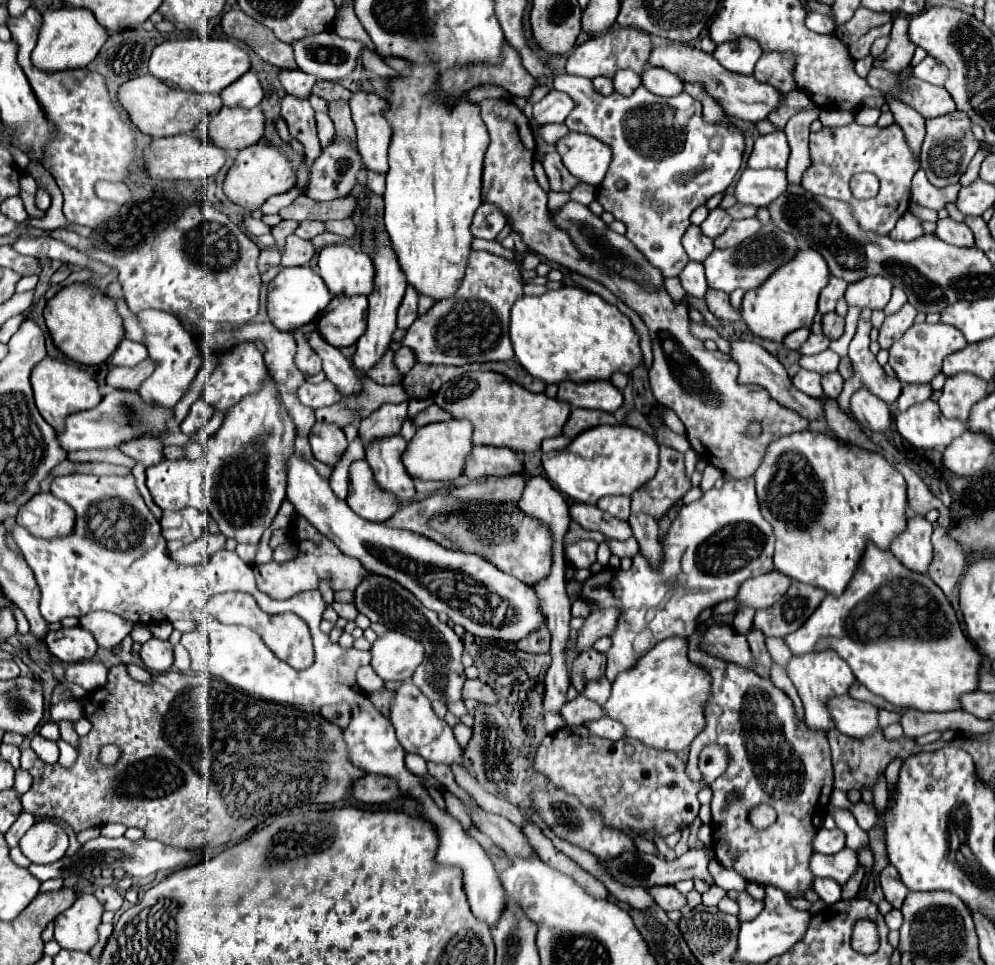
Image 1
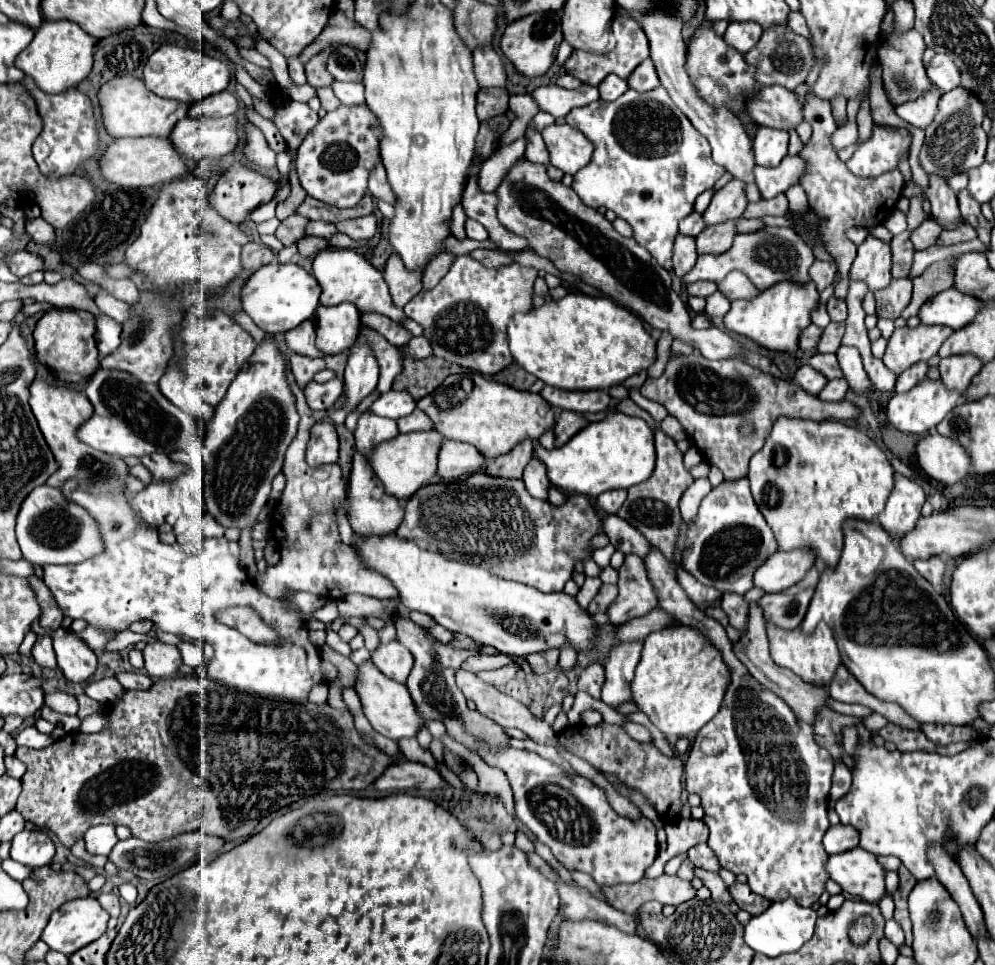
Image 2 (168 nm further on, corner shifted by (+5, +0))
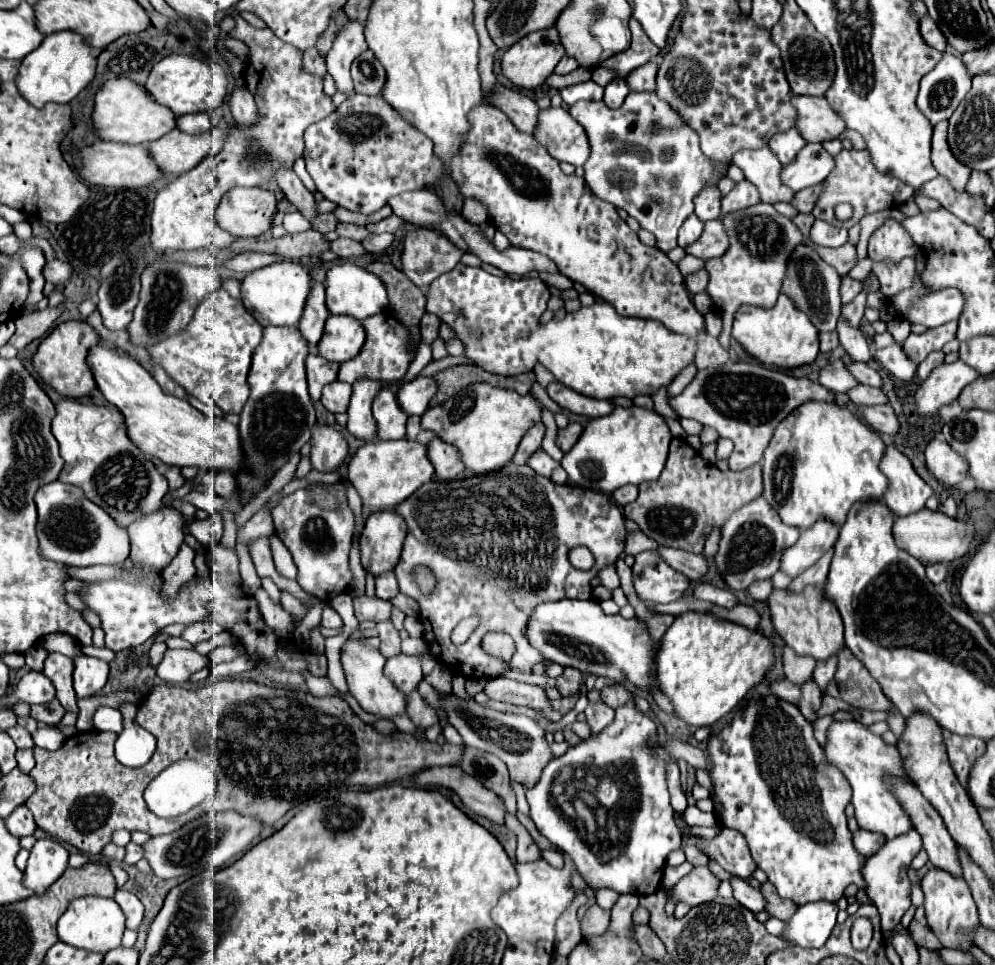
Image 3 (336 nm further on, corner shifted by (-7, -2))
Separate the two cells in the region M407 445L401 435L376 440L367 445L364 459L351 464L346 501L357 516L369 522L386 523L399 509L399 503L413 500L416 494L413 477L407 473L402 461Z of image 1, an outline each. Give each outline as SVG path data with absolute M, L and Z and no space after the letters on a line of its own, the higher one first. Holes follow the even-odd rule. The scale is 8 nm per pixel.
M395 435L368 444L364 456L378 488L392 495L398 503L413 500L416 494L413 477L407 473L402 461L407 445L401 435Z
M367 459L351 464L348 493L349 508L369 522L386 523L399 509L398 500L378 488Z

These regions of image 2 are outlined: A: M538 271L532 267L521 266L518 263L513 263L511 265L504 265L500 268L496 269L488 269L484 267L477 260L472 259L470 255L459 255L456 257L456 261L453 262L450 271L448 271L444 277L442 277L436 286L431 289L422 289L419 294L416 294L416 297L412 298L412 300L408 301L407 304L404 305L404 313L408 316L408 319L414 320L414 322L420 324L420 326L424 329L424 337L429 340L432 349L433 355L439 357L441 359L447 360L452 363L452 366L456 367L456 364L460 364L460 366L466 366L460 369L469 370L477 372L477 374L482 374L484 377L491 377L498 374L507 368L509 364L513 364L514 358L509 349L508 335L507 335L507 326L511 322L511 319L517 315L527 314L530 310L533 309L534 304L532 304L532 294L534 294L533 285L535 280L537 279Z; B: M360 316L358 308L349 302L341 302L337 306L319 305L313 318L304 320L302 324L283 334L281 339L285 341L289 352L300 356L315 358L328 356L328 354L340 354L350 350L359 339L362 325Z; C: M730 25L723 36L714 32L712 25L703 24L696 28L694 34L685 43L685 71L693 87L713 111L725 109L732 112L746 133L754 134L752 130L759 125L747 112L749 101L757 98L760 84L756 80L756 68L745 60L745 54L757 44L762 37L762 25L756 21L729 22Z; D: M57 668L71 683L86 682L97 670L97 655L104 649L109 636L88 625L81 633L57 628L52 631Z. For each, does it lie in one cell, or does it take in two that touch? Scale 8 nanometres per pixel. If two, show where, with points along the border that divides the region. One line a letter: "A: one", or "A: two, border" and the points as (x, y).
A: one
B: two, border (313, 318), (314, 345), (323, 356)
C: two, border (723, 36), (728, 43), (744, 55)
D: two, border (77, 634), (87, 645), (97, 654)

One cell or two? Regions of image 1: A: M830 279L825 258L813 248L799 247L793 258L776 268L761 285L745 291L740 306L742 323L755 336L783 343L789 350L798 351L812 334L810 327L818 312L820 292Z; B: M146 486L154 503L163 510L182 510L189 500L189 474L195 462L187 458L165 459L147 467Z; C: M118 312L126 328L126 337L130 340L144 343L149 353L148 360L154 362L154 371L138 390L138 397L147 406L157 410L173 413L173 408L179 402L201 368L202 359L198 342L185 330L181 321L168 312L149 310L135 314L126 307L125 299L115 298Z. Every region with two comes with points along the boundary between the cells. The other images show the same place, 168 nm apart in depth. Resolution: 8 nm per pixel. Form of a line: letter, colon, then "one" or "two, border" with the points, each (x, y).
A: two, border (809, 327), (799, 327), (791, 331), (782, 342)
B: one
C: two, border (135, 315), (138, 317), (140, 326), (144, 330), (145, 343)

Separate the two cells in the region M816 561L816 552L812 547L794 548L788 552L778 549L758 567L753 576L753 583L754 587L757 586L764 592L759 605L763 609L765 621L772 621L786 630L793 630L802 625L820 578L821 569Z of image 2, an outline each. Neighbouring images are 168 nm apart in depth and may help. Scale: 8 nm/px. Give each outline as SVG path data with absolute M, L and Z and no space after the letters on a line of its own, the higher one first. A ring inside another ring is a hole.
M812 547L794 548L788 552L778 549L761 564L753 576L754 587L764 593L776 593L797 584L817 561Z
M812 565L804 578L794 586L781 592L764 593L759 605L763 609L765 621L772 621L786 630L799 628L818 585L820 573L819 565Z

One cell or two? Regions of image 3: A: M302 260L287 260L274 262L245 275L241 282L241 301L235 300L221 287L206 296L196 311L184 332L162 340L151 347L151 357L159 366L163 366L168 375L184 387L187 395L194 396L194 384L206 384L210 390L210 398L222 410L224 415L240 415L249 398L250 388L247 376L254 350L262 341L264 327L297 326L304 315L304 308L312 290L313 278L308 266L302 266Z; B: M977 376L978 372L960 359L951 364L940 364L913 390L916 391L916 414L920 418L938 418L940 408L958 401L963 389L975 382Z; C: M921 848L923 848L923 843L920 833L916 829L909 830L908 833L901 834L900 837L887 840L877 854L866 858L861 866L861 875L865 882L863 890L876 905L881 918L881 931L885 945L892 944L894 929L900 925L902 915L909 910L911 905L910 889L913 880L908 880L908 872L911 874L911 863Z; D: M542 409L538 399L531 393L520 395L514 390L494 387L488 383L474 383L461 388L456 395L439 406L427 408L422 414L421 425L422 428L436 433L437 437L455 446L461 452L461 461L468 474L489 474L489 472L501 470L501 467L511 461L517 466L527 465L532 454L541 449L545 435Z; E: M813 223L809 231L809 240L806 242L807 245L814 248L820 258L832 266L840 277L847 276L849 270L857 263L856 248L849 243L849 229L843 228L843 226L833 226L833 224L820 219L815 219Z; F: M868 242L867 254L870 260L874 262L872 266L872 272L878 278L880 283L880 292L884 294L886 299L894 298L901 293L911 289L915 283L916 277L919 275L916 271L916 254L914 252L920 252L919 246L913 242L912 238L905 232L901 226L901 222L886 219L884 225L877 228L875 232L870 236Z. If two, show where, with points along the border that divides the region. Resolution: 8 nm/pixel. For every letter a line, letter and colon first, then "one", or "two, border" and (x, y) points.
A: two, border (241, 301), (245, 309), (263, 327)
B: one
C: one
D: two, border (541, 423), (539, 421), (534, 423), (523, 434), (511, 458), (512, 460)
E: two, border (808, 240), (824, 246), (839, 246), (846, 242), (848, 243)
F: two, border (915, 258), (906, 256), (895, 263), (874, 263)

